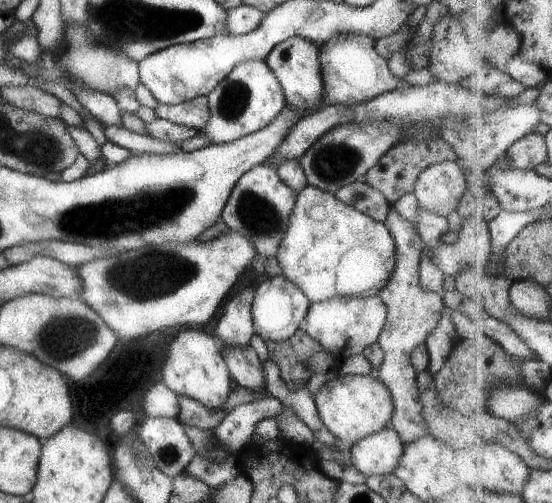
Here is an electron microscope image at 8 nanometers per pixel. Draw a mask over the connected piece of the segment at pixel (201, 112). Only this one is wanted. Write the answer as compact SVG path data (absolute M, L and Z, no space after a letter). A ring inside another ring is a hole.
M201 95L178 105L159 103L154 112L160 119L201 130L209 118L207 96Z

